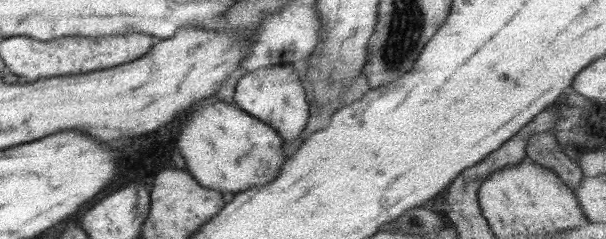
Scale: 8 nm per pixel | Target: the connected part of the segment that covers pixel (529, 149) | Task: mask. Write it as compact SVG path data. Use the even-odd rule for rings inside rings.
M549 131L536 133L527 139L525 157L552 170L573 192L583 178L577 162L562 153L562 148Z

